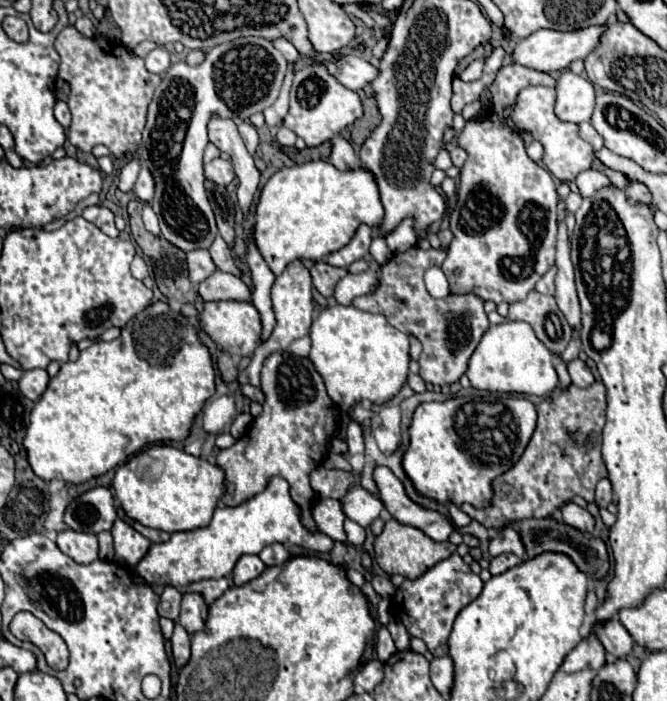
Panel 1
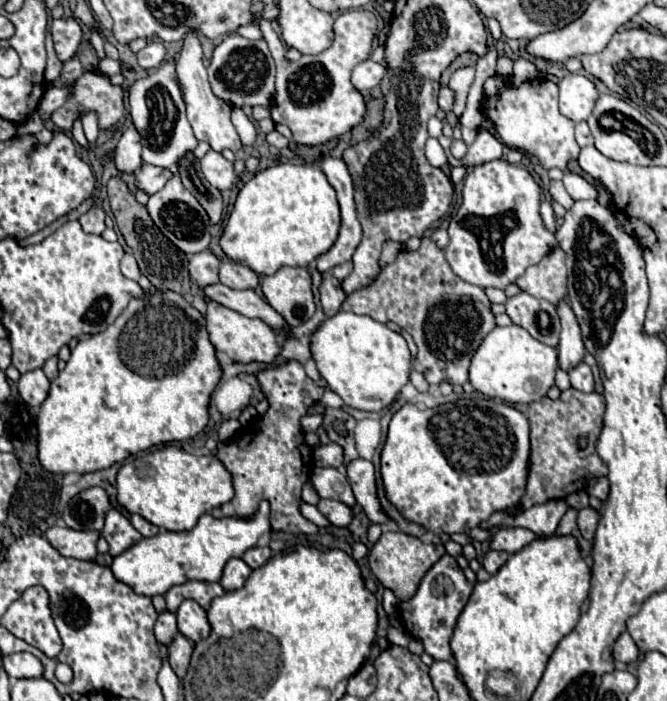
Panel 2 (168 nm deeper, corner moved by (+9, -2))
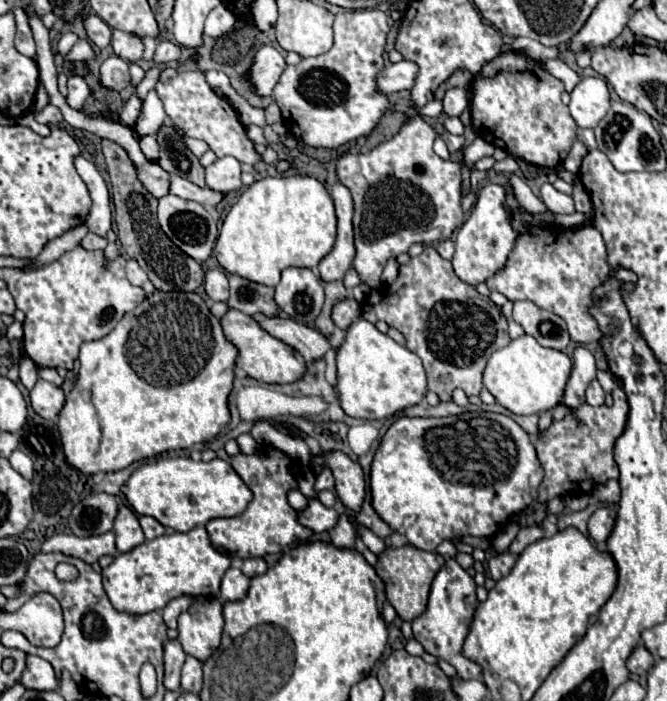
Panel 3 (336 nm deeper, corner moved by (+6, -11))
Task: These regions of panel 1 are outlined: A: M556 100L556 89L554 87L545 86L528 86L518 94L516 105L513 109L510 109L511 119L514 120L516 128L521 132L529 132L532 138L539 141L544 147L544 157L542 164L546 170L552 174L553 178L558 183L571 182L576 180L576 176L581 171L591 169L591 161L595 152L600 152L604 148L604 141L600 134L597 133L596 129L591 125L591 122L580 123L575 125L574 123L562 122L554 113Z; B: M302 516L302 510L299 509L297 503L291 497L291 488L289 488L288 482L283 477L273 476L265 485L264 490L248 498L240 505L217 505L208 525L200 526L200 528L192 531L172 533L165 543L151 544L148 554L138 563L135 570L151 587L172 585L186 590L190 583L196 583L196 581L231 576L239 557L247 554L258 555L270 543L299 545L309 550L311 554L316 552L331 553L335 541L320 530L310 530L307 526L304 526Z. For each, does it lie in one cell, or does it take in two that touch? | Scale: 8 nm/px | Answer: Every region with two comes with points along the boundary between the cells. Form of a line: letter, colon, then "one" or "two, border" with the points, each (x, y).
A: two, border (579, 125), (578, 133), (594, 152)
B: one

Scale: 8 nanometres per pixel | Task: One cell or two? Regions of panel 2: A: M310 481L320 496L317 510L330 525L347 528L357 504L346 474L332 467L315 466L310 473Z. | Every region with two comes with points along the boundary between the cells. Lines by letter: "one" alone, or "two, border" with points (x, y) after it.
A: two, border (320, 498), (332, 498), (344, 502), (354, 509)

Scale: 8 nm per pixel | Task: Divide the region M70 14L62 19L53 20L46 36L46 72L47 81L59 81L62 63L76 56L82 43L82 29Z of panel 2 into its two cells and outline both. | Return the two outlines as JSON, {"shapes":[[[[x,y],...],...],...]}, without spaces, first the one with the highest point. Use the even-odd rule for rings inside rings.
{"shapes":[[[[70,14],[62,19],[53,20],[48,33],[52,35],[57,58],[67,62],[76,56],[78,47],[82,43],[82,29],[76,19]]],[[[47,33],[46,36],[46,72],[45,72],[45,78],[47,81],[51,82],[57,82],[57,79],[59,81],[60,72],[62,68],[62,63],[59,58],[57,58],[54,44],[53,44],[53,38],[52,35]]]]}

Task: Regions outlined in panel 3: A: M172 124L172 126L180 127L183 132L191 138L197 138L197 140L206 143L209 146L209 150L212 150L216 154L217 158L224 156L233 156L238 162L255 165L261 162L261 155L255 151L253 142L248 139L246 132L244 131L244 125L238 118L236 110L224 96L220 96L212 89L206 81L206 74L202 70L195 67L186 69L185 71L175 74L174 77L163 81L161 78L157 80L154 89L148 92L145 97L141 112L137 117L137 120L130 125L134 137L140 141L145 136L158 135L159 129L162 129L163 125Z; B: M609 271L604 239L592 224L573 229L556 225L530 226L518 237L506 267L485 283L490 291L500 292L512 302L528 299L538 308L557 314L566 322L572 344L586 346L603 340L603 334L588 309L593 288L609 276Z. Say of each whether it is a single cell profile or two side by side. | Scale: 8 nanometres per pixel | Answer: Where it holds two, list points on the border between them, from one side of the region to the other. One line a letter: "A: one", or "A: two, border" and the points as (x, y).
A: two, border (154, 89), (162, 105), (168, 121)
B: one

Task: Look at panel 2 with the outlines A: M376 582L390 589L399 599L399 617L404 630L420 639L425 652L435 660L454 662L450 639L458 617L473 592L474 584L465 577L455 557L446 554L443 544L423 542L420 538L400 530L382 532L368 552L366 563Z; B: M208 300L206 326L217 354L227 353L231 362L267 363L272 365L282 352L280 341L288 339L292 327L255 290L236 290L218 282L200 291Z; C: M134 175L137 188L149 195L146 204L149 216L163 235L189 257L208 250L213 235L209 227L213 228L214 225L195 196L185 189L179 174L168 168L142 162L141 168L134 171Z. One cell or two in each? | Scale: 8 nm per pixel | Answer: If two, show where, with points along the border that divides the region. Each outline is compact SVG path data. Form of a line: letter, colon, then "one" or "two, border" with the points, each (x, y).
A: two, border (445, 554), (426, 571), (414, 594), (408, 600), (400, 602)
B: two, border (208, 300), (216, 300), (246, 316), (260, 318), (273, 331), (279, 341)
C: two, border (175, 172), (160, 189), (149, 196)

